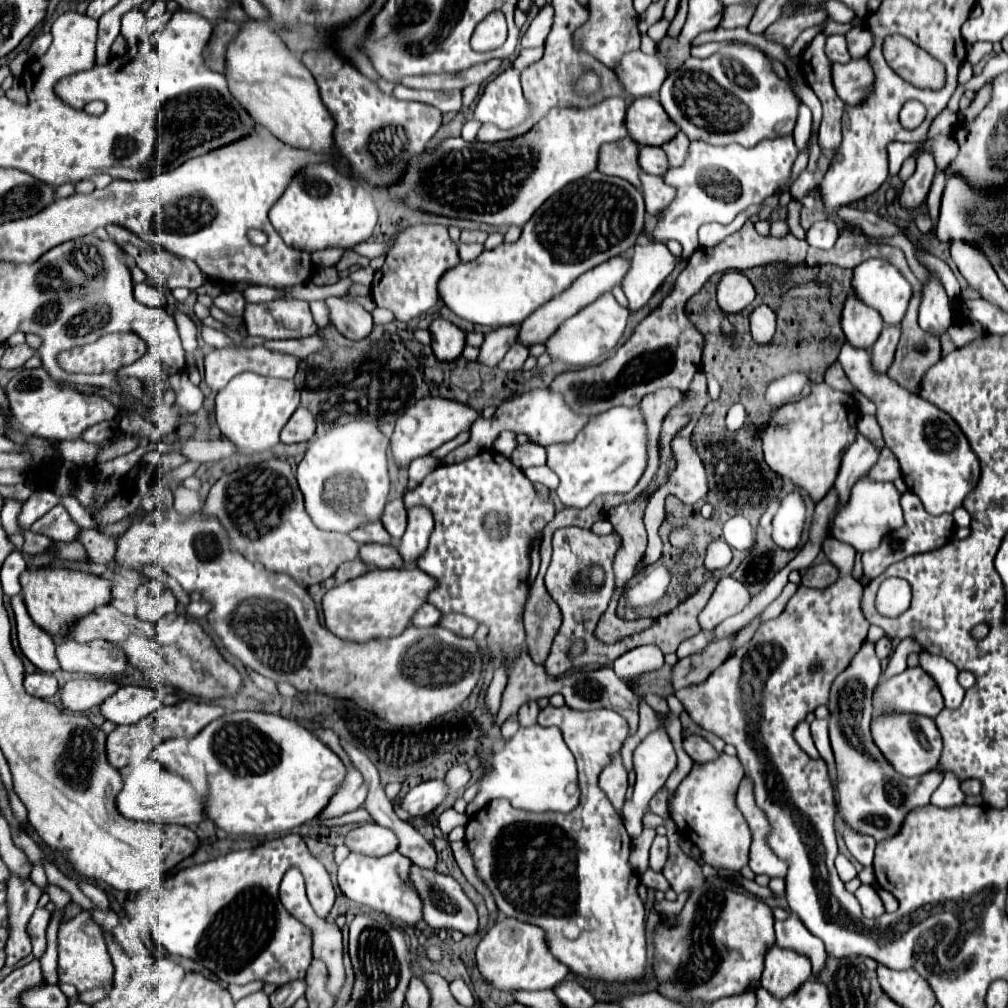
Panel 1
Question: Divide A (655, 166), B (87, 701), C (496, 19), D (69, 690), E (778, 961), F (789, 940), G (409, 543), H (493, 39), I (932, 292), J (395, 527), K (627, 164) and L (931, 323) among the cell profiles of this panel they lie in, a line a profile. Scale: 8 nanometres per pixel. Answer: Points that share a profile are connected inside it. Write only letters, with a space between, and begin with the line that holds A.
A
B D
C H
E
F
G
I L
J
K

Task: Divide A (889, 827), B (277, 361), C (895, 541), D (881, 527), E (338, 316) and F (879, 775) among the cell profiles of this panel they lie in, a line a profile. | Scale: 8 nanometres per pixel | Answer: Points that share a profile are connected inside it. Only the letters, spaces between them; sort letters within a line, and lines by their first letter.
A F
B
C
D
E

